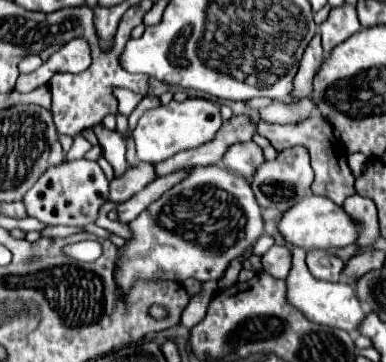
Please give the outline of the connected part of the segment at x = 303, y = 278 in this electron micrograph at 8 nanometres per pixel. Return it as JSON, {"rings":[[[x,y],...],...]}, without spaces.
{"rings":[[[299,247],[293,249],[293,265],[291,265],[291,271],[285,281],[287,281],[287,301],[313,323],[337,327],[343,331],[355,331],[357,323],[361,323],[361,319],[365,317],[353,285],[341,283],[341,281],[339,283],[317,281],[305,265],[305,251],[301,251]]]}

